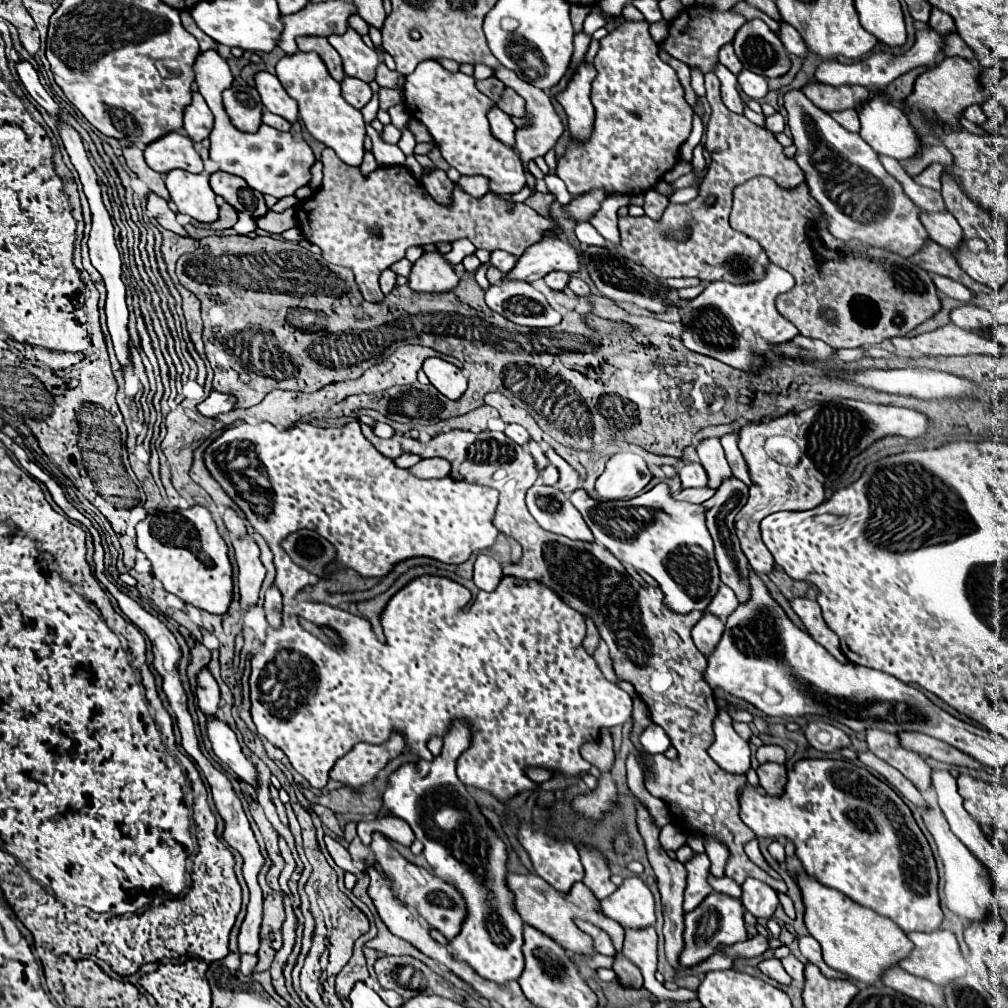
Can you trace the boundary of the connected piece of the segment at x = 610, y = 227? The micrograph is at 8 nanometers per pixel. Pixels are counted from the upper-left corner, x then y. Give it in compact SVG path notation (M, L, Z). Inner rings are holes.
M609 194L605 198L605 202L601 204L599 212L595 214L595 218L591 220L591 224L597 228L597 232L607 240L607 242L613 242L613 244L621 244L619 242L619 226L617 226L617 210L625 204L629 204L631 196L625 196L625 194Z

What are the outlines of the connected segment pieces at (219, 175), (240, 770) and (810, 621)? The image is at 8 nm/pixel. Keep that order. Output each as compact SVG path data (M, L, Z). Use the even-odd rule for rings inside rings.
M213 172L211 174L211 188L215 194L223 196L237 212L249 212L253 218L263 216L267 212L267 206L263 202L263 194L251 190L247 182L241 178L235 178L235 174L227 172ZM247 202L253 202L247 206Z
M207 718L207 736L213 746L213 752L221 762L225 762L241 780L257 788L255 766L243 756L235 732L219 718Z
M795 598L791 600L793 610L797 612L797 616L803 620L807 632L821 644L825 646L839 662L847 662L847 658L843 656L841 648L839 648L839 638L837 634L833 634L833 630L829 630L827 622L823 622L821 616L821 606L815 600L809 598Z

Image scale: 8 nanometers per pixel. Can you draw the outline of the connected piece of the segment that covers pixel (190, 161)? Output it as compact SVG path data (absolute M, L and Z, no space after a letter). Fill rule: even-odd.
M165 134L165 138L157 138L145 148L145 162L159 174L165 174L173 168L183 168L187 172L199 174L203 172L203 162L193 142L179 134Z

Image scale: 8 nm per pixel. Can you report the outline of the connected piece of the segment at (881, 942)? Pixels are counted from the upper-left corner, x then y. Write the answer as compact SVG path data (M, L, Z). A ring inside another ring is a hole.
M801 874L799 888L805 902L805 924L809 934L821 944L823 960L837 972L847 974L855 982L875 984L889 968L897 966L915 948L907 934L885 916L865 908L835 888L819 884L815 878Z

